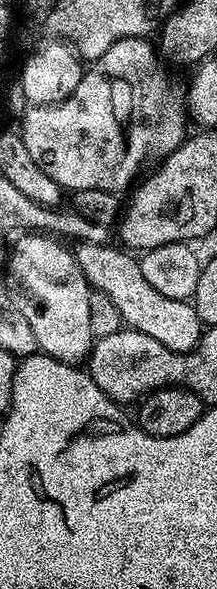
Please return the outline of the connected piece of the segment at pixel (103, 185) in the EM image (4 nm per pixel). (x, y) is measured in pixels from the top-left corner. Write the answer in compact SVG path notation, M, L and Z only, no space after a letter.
M148 37L144 38L124 38L115 44L111 44L111 48L107 48L107 52L103 52L103 56L99 56L99 60L95 60L82 73L79 80L79 88L75 88L75 92L71 92L71 96L67 96L67 100L63 100L54 106L29 106L28 109L20 115L21 127L19 133L23 144L27 144L27 152L31 156L31 160L35 160L35 164L39 164L39 168L43 168L43 172L47 172L47 176L51 176L51 180L55 180L60 184L62 191L72 192L82 190L83 188L99 188L100 190L112 190L114 192L128 191L142 177L144 168L148 162L159 164L171 152L175 152L175 148L179 148L187 137L187 129L185 130L185 122L187 123L187 90L184 85L181 86L168 74L166 63L163 61L158 47L149 43Z

